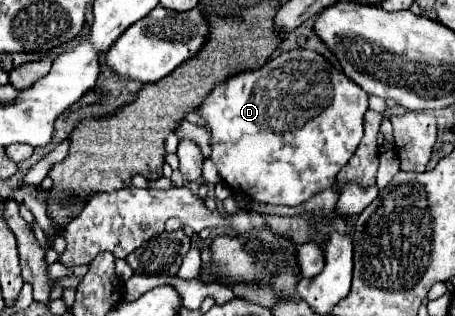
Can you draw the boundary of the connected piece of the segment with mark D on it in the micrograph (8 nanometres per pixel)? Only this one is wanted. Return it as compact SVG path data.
M290 50L290 52L282 52L280 56L266 62L264 68L260 68L258 72L242 72L242 74L234 76L232 80L226 80L224 84L214 88L206 96L204 104L196 112L202 114L208 120L208 126L210 126L210 132L212 132L212 156L210 158L216 164L222 180L228 182L228 186L236 194L250 196L258 202L268 202L268 204L298 206L298 204L306 202L308 198L312 198L316 192L336 184L336 174L350 160L350 156L354 154L354 150L358 148L358 144L362 140L362 132L364 132L362 118L364 118L366 110L368 110L368 92L364 92L358 84L354 84L342 72L338 72L330 62L326 62L326 58L320 58L320 54L316 54L312 50Z

